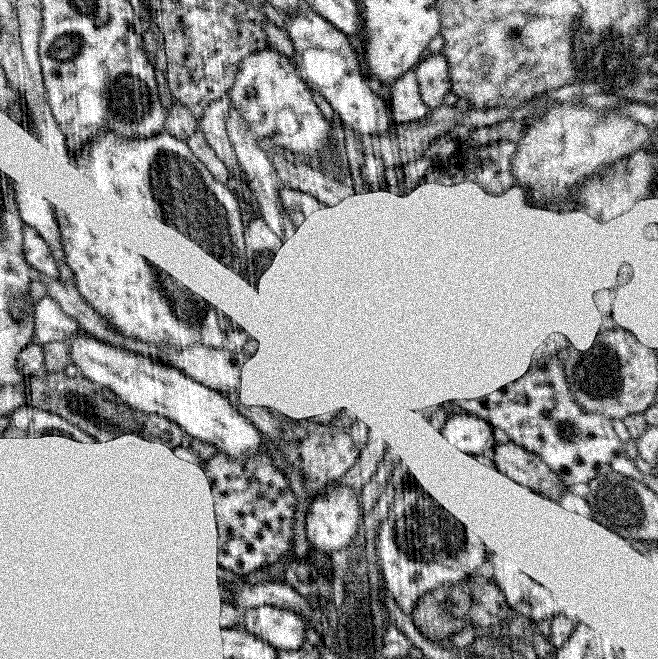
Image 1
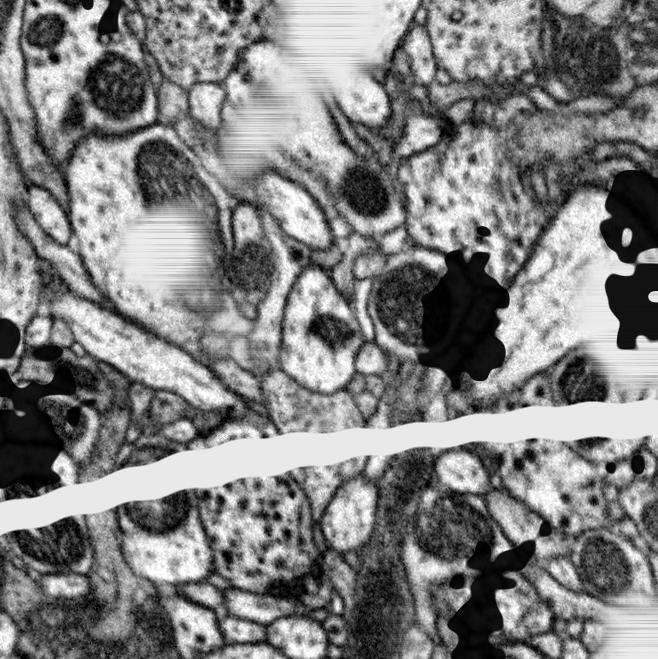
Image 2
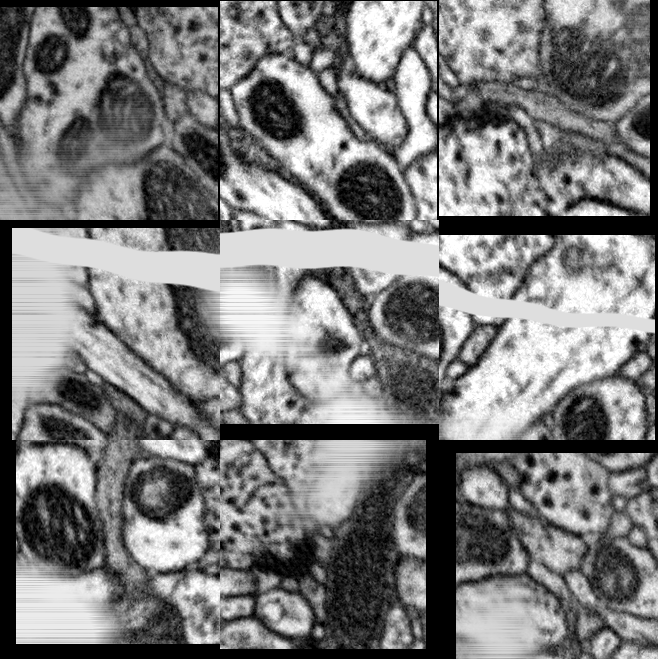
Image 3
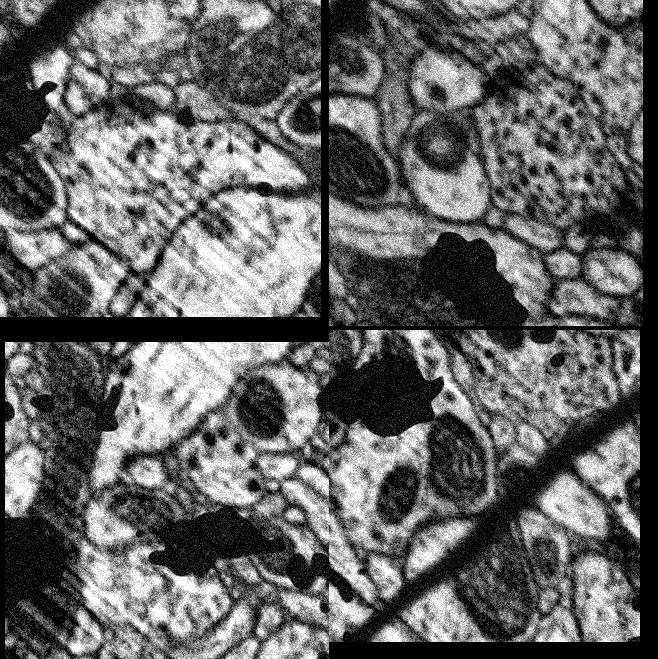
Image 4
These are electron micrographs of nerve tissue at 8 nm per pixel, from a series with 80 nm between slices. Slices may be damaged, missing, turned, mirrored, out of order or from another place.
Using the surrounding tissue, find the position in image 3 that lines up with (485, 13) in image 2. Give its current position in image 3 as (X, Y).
(488, 20)

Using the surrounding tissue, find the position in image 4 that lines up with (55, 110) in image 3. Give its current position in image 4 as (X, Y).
(383, 453)

